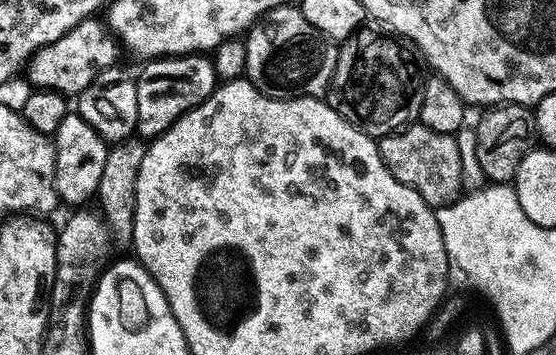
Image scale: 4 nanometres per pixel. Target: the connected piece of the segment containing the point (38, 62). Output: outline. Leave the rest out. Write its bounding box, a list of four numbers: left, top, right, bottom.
[25,18,121,98]

